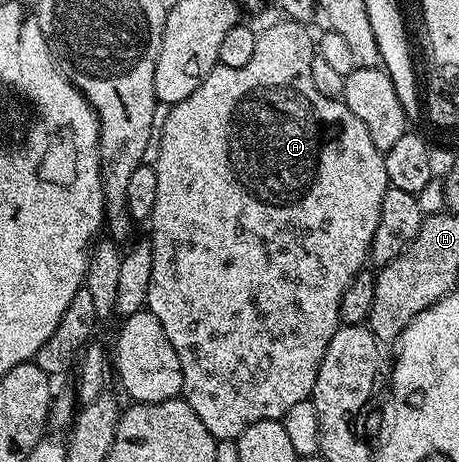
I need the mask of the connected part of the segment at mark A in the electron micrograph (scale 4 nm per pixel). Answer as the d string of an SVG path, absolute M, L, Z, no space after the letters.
M280 22L271 24L265 32L262 30L258 34L254 53L247 60L247 65L239 65L239 69L220 65L213 67L211 73L207 73L203 85L199 85L199 89L195 89L195 93L191 93L191 97L169 107L167 121L163 121L163 133L159 141L159 153L155 164L159 182L155 188L155 209L147 221L147 227L149 227L147 242L151 245L151 285L147 289L145 305L148 311L159 321L159 325L163 325L163 333L167 333L167 341L171 341L171 349L175 349L175 357L179 357L179 365L183 369L181 390L185 403L191 405L191 409L195 409L195 417L199 417L199 421L203 421L203 425L207 425L207 429L218 441L222 439L236 441L243 433L243 429L247 429L247 425L255 425L255 421L282 419L287 413L287 409L292 409L295 405L299 405L299 401L312 396L315 377L319 373L319 365L323 361L323 353L327 353L327 345L331 345L331 337L341 323L339 301L343 301L343 289L347 289L347 285L351 285L353 278L366 266L369 259L369 246L375 237L375 225L379 225L379 213L383 209L383 197L390 187L384 154L379 149L375 149L375 144L371 141L371 136L367 133L363 121L359 121L359 117L355 117L355 113L351 113L351 109L347 109L344 101L323 97L323 93L319 93L319 89L315 89L315 81L311 78L311 61L315 54L315 39L312 34L309 36L310 28L304 23Z

